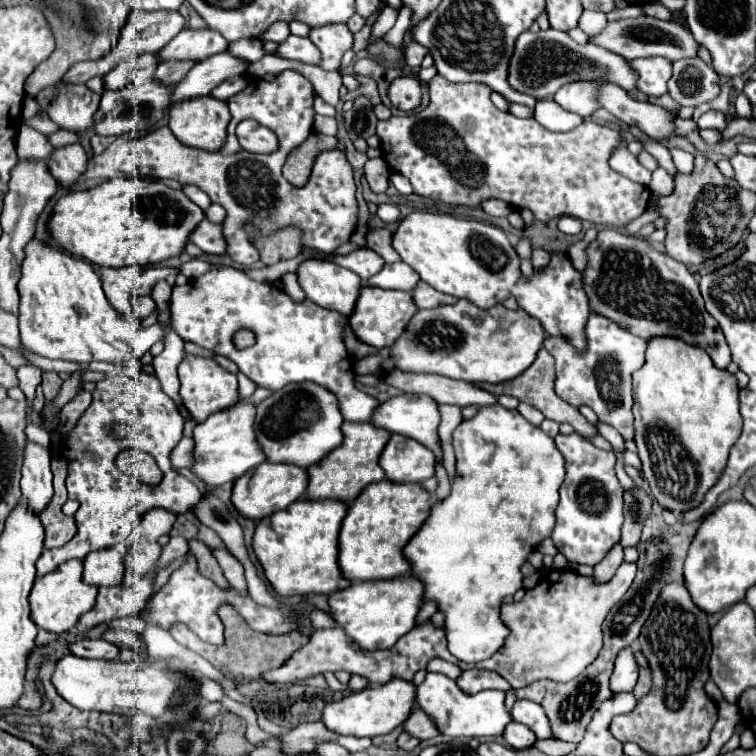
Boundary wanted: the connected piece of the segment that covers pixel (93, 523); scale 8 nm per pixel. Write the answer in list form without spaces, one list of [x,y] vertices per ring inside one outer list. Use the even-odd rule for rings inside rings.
[[[142,371],[137,378],[104,378],[96,384],[92,398],[94,400],[90,404],[90,410],[84,412],[84,416],[76,422],[76,426],[68,432],[64,440],[64,456],[68,460],[68,498],[80,502],[80,508],[76,512],[78,532],[74,540],[70,540],[70,544],[42,552],[36,562],[38,578],[52,572],[56,566],[70,558],[86,558],[88,552],[110,548],[126,540],[134,528],[134,516],[140,518],[150,508],[162,506],[172,510],[174,514],[182,514],[194,508],[196,502],[202,498],[200,490],[188,478],[180,476],[170,464],[170,450],[182,438],[184,416],[180,414],[174,400],[164,394],[156,374]],[[114,424],[126,424],[132,432],[126,438],[118,438],[110,432],[110,426]],[[128,448],[146,450],[156,458],[158,468],[164,474],[160,484],[142,484],[134,478],[128,478],[128,475],[116,468],[114,460],[118,452]]]

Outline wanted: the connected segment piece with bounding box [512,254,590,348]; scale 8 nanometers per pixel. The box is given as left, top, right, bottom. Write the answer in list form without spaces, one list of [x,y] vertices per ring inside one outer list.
[[[552,254],[550,264],[542,272],[534,272],[530,280],[520,278],[520,282],[512,288],[512,296],[518,300],[522,310],[542,322],[548,336],[570,336],[570,340],[574,340],[574,348],[586,348],[586,334],[582,328],[586,328],[590,308],[578,270],[570,264],[568,254]]]

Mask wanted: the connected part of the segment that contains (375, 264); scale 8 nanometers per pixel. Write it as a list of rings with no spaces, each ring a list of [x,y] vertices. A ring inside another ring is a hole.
[[[360,248],[360,250],[350,252],[350,254],[346,255],[324,254],[311,249],[305,249],[302,252],[316,257],[324,256],[327,260],[336,262],[338,266],[344,266],[344,268],[356,272],[362,280],[368,280],[370,276],[374,276],[376,272],[380,272],[382,266],[384,266],[382,256],[378,256],[378,254],[376,254],[374,250],[370,250],[370,248]]]

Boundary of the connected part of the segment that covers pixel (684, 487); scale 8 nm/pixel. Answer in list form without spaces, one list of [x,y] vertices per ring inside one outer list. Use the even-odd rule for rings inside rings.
[[[652,336],[646,340],[646,362],[632,376],[634,384],[634,442],[642,460],[642,470],[650,482],[656,502],[670,510],[688,510],[704,500],[708,488],[720,478],[728,452],[742,432],[738,412],[738,384],[734,374],[718,370],[704,348],[686,344],[674,336]]]

